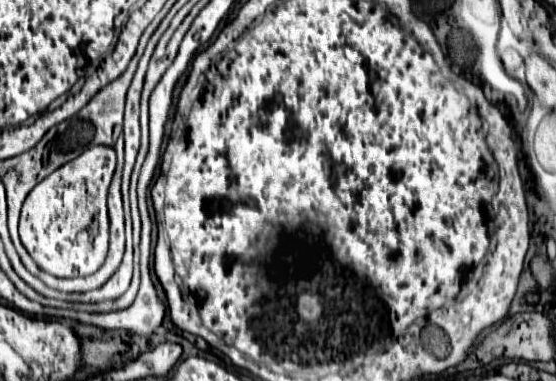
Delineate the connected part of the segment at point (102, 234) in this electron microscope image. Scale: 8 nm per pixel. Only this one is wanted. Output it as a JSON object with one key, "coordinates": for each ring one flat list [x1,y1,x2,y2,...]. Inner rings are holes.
{"coordinates":[[91,146,87,154,57,168,29,192,21,210,19,236,39,268,59,278,87,276,101,268,109,246,107,188,113,170,113,150],[93,220,97,220,97,234,91,232]]}

